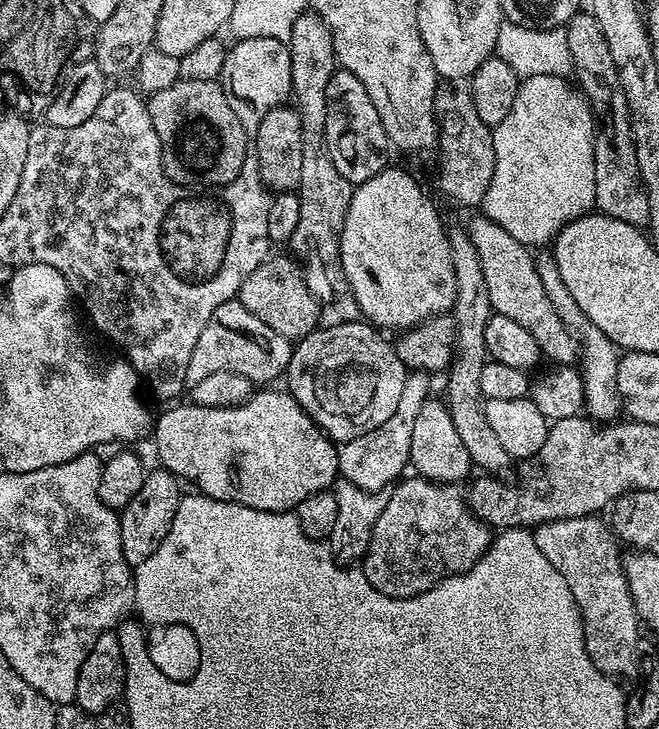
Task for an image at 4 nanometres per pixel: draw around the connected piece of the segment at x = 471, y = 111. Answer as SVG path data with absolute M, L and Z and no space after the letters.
M448 82L436 90L436 118L440 130L440 188L456 204L479 209L484 195L496 173L493 129L489 128L474 106L474 98L467 87Z

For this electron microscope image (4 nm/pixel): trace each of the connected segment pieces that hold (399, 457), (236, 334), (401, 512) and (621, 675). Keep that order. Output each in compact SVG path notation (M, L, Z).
M411 371L408 373L406 382L403 383L401 397L398 398L398 409L395 410L395 414L391 415L378 430L347 440L339 447L337 451L340 468L339 475L343 479L352 482L352 484L367 492L380 492L393 485L404 474L402 472L404 468L407 469L410 462L410 443L411 435L414 434L415 419L418 418L419 411L431 395L430 380L432 380L431 375L427 372Z
M233 298L222 306L218 306L218 310L214 310L214 314L210 314L210 318L206 322L206 330L202 330L198 343L194 345L194 354L190 354L190 366L186 366L184 383L191 389L217 370L230 370L234 374L242 374L246 378L250 378L253 385L268 386L271 385L268 384L271 380L276 380L279 376L281 379L287 373L293 347L293 341L278 334L278 330L270 330L270 326L266 326L266 322L262 322L262 318L254 318L254 314L250 314L250 310L246 310L246 306L242 306L239 299Z
M409 476L391 489L390 502L374 522L368 553L362 561L370 586L399 600L420 596L438 582L469 572L494 539L488 525L468 509L460 484L436 484L422 476Z
M593 514L569 520L551 520L549 524L539 525L534 535L538 550L546 554L546 562L550 562L550 566L562 574L566 586L570 586L570 594L574 594L590 662L594 662L601 675L610 681L631 681L636 674L638 617L624 578L622 556L616 550L618 541L609 525L605 521L603 524L600 519L599 515Z

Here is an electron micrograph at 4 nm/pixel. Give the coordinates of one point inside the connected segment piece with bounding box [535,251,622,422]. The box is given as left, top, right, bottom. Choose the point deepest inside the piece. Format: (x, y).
(598, 357)

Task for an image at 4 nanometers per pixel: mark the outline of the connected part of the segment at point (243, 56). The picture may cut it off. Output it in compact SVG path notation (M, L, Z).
M246 37L237 39L226 54L223 79L229 93L241 105L249 104L263 114L270 108L278 108L289 103L293 95L291 54L289 45L283 40L270 37Z

